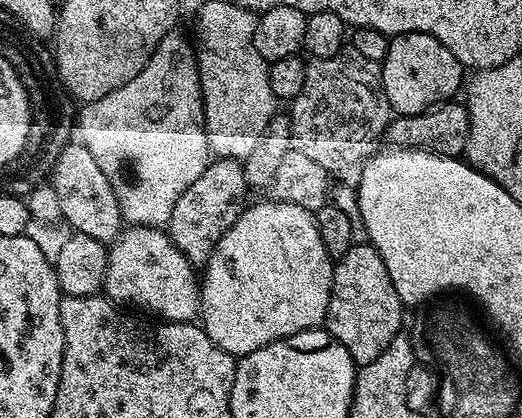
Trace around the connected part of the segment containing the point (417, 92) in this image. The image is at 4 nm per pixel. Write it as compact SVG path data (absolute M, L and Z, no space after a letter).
M406 33L395 36L389 42L388 52L380 68L382 85L388 98L388 106L398 115L417 115L439 103L449 102L452 95L466 79L465 68L460 66L458 57L432 35Z

